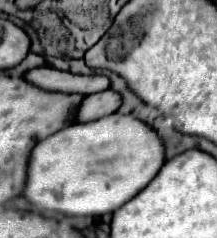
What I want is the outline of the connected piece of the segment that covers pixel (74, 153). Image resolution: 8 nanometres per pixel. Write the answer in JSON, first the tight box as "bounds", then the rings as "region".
{"bounds":[21,113,165,217],"region":[[[111,113],[107,117],[101,117],[99,121],[73,123],[53,133],[51,137],[39,141],[29,153],[27,179],[21,197],[43,213],[99,217],[105,213],[113,213],[115,209],[125,205],[131,197],[135,197],[141,189],[145,189],[145,185],[155,177],[155,173],[163,163],[165,155],[163,155],[163,141],[159,135],[155,135],[145,123],[133,117]]]}

